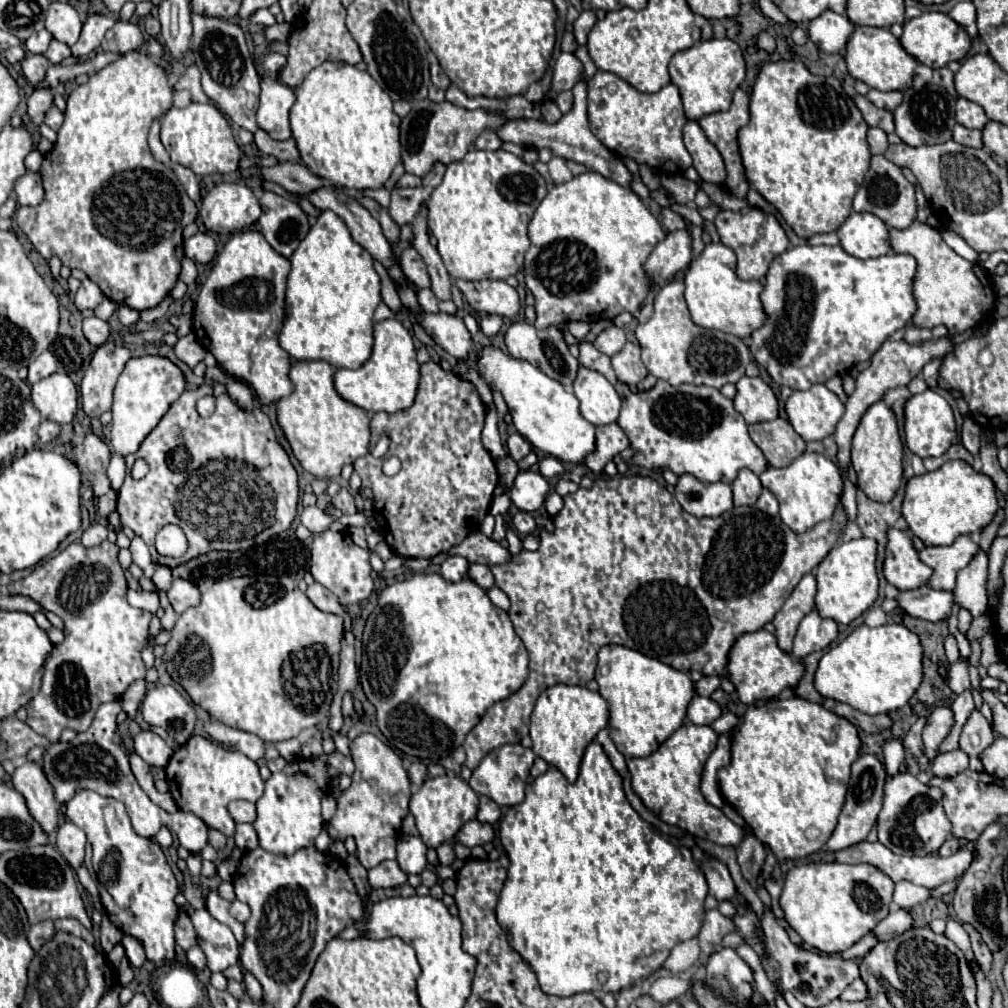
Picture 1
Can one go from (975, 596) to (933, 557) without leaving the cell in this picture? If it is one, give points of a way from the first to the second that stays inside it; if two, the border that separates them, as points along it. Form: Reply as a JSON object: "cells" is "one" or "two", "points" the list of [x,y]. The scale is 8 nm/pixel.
{"cells":"two","points":[[953,591],[956,589],[958,572],[966,568],[981,549]]}

